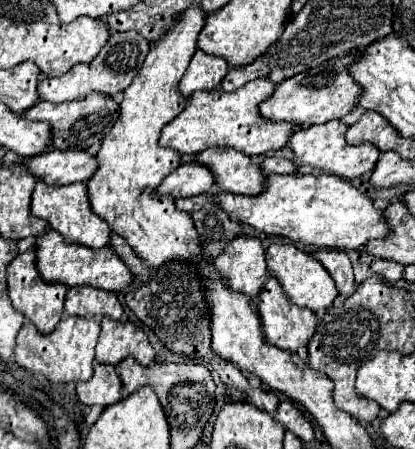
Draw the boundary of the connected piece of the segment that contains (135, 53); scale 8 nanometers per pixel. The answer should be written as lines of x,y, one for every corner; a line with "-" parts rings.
137,30
113,32
107,46
99,52
99,56
91,64
77,64
63,76
45,78
43,82
39,82
39,96
41,100
49,100
49,102
79,100
91,92
103,92
107,96
115,96
117,92
123,92
137,76
147,52
149,52
149,42

